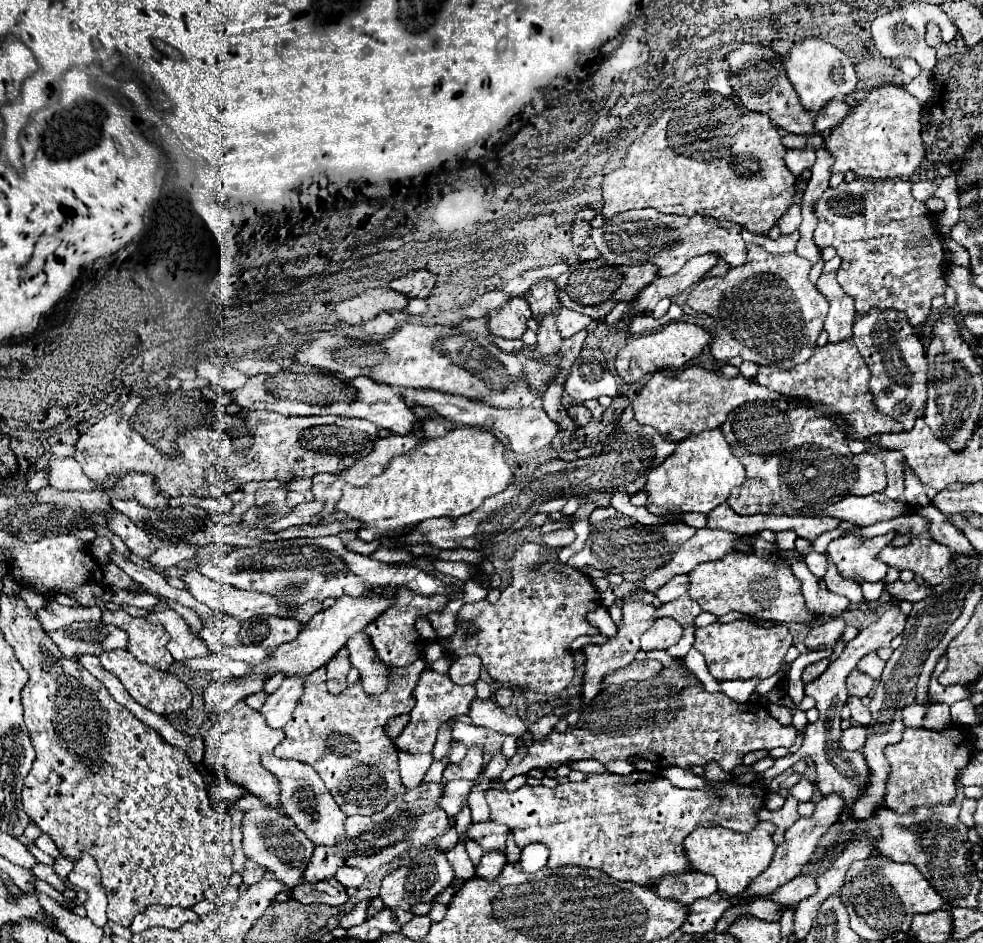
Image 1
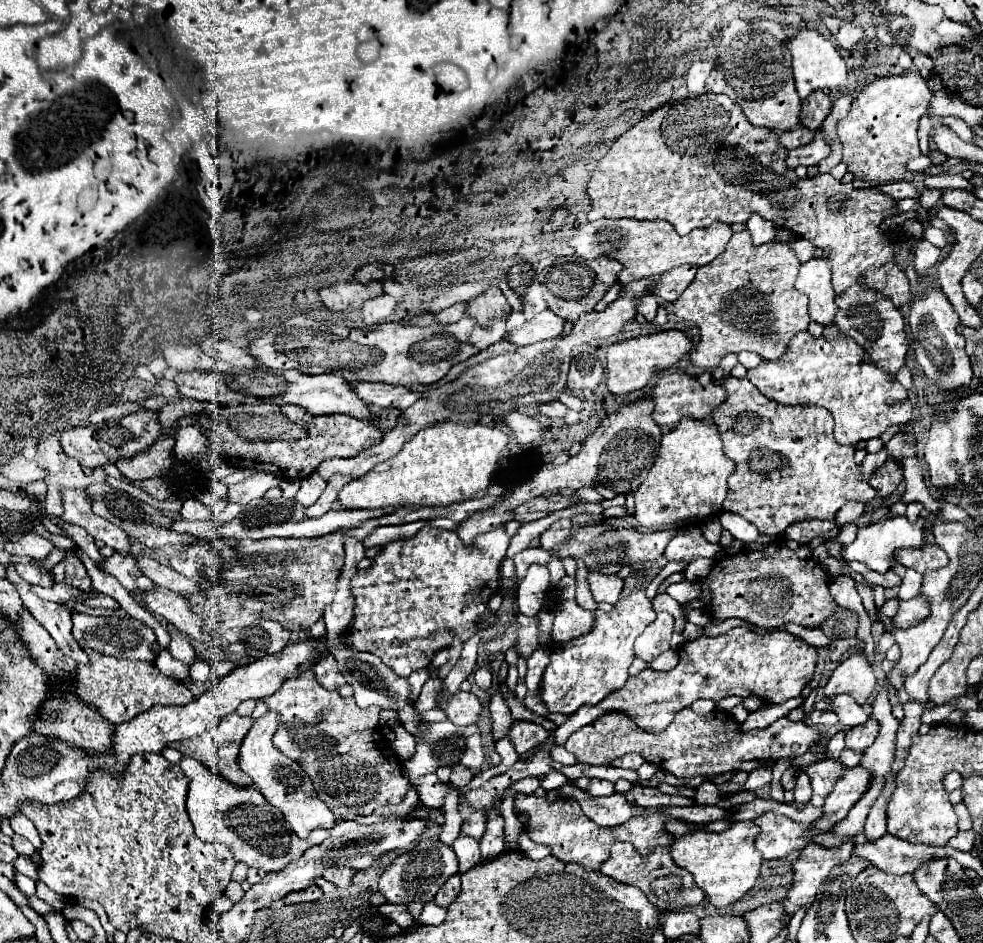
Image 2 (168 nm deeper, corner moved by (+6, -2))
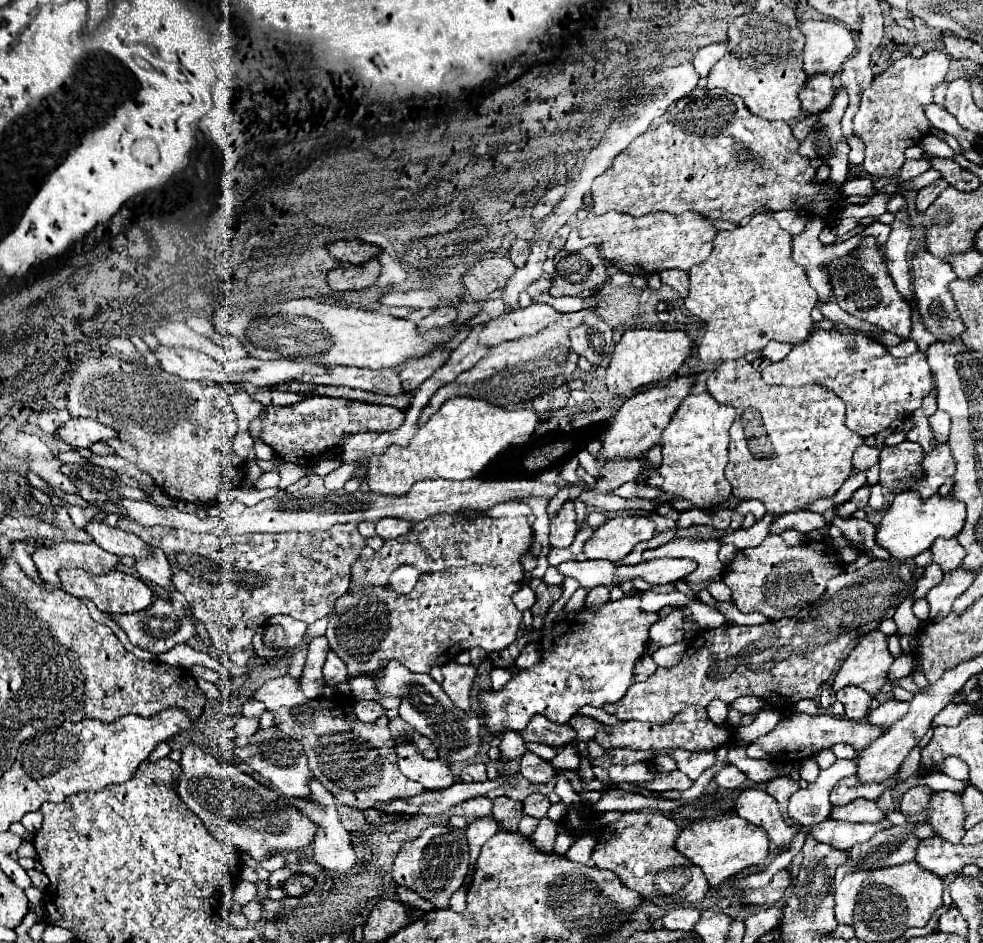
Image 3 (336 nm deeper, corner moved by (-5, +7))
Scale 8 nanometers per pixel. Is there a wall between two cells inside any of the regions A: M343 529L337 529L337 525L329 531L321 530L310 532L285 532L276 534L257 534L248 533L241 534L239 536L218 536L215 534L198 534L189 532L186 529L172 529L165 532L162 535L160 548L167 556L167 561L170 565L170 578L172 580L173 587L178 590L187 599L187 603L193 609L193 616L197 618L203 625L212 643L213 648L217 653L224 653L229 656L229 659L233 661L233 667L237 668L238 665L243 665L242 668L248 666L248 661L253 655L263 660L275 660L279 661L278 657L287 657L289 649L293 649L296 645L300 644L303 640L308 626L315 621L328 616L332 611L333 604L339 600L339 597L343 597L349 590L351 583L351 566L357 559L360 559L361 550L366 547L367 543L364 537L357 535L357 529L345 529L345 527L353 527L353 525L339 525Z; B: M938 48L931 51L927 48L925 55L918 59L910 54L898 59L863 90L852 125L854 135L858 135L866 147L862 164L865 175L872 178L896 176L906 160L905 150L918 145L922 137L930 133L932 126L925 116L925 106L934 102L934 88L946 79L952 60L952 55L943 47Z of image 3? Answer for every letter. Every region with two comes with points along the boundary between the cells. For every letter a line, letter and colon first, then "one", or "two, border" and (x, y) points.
A: two, border (308, 625), (288, 615), (271, 616), (254, 633), (251, 639), (255, 654)
B: one

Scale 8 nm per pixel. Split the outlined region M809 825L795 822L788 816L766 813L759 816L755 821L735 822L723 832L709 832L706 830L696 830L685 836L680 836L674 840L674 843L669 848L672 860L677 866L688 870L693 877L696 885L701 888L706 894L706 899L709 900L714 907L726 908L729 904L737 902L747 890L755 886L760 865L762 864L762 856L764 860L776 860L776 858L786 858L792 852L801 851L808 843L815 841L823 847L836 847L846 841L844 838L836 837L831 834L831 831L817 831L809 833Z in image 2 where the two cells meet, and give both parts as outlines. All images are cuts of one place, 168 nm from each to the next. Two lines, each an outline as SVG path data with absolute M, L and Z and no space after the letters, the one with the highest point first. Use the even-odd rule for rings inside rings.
M766 813L755 819L760 826L755 846L764 860L786 858L792 852L801 851L808 843L815 841L823 847L836 847L846 841L836 837L831 831L809 833L809 825L795 822L788 816Z
M755 821L735 822L723 832L696 830L680 836L674 840L669 852L677 866L690 872L696 885L706 894L706 899L714 907L722 909L741 899L757 882L762 864L762 854L755 846L758 834L760 826Z

